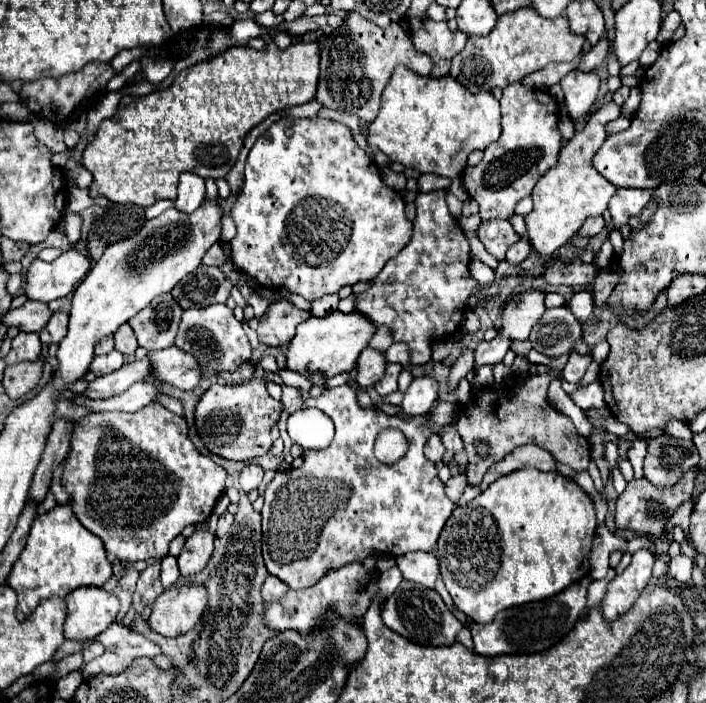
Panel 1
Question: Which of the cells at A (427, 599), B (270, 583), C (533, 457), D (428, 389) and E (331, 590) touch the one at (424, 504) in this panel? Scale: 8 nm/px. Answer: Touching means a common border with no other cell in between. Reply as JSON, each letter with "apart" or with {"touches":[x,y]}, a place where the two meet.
{"A":"apart","B":{"touches":[280,580]},"C":"apart","D":{"touches":[419,415]},"E":{"touches":[325,574]}}

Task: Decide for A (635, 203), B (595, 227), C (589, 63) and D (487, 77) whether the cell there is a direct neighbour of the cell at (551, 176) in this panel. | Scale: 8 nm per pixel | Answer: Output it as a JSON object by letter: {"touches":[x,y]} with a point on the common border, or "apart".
{"A":{"touches":[610,198]},"B":{"touches":[585,219]},"C":"apart","D":"apart"}

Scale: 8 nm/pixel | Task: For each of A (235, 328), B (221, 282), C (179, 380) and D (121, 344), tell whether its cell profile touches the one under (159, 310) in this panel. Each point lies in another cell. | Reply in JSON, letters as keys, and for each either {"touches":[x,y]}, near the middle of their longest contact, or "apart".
{"A":{"touches":[177,327]},"B":{"touches":[176,301]},"C":{"touches":[161,348]},"D":{"touches":[134,333]}}

